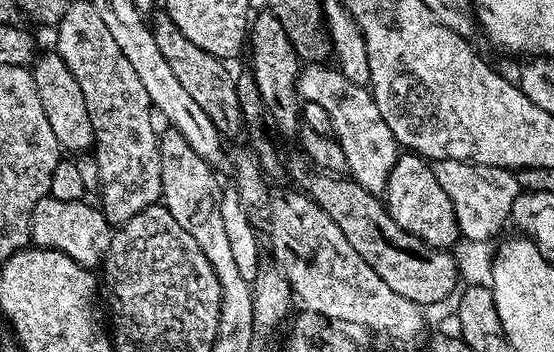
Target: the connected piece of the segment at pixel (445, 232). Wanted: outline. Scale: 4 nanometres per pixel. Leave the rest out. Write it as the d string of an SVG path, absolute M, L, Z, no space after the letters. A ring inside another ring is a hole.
M404 151L396 159L393 170L387 179L385 189L385 207L388 214L401 226L401 230L412 232L414 236L424 240L430 248L450 249L454 240L460 239L457 218L453 210L453 202L449 202L449 194L441 190L441 182L437 182L435 172L428 161L414 152Z

